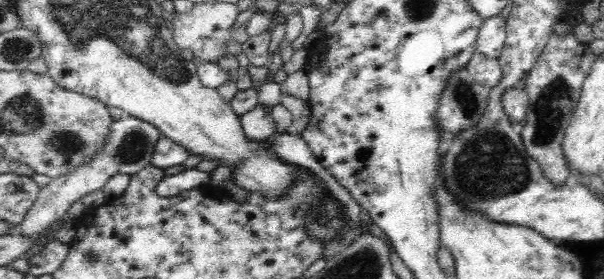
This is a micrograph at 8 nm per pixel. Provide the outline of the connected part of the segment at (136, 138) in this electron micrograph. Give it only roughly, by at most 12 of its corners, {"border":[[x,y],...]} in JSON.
{"border":[[123,112],[101,153],[41,187],[20,235],[38,238],[115,174],[150,165],[160,131]]}

